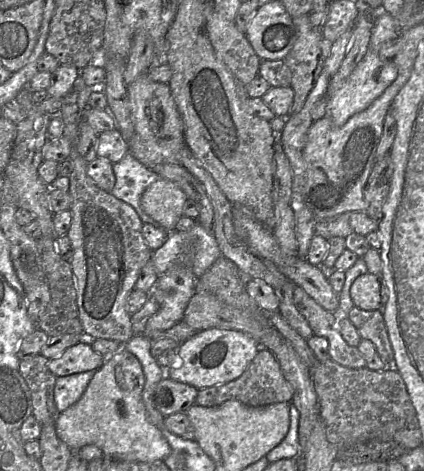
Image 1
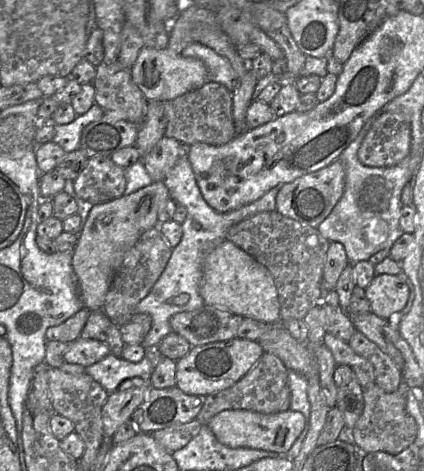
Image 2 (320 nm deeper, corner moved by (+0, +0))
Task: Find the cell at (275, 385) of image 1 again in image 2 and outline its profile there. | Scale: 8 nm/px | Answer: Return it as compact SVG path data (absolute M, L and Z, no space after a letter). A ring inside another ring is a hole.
M263 352L253 368L231 387L207 395L196 419L201 425L224 410L245 409L263 414L273 414L289 410L291 392L288 385L288 369L274 354Z

